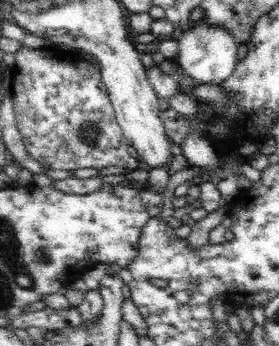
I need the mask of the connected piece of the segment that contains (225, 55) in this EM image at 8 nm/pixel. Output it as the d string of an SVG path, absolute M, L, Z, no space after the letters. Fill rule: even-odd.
M198 25L188 29L184 33L176 34L179 54L178 64L184 75L190 76L203 83L203 85L220 85L227 80L238 65L236 60L239 41L232 36L228 29L218 25Z

